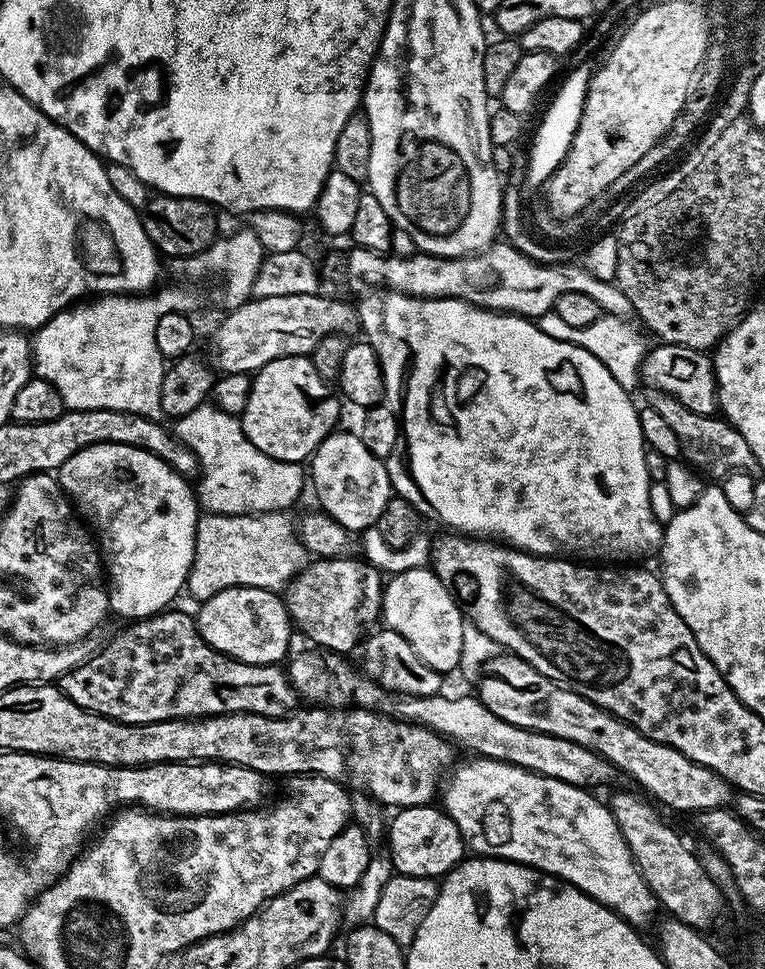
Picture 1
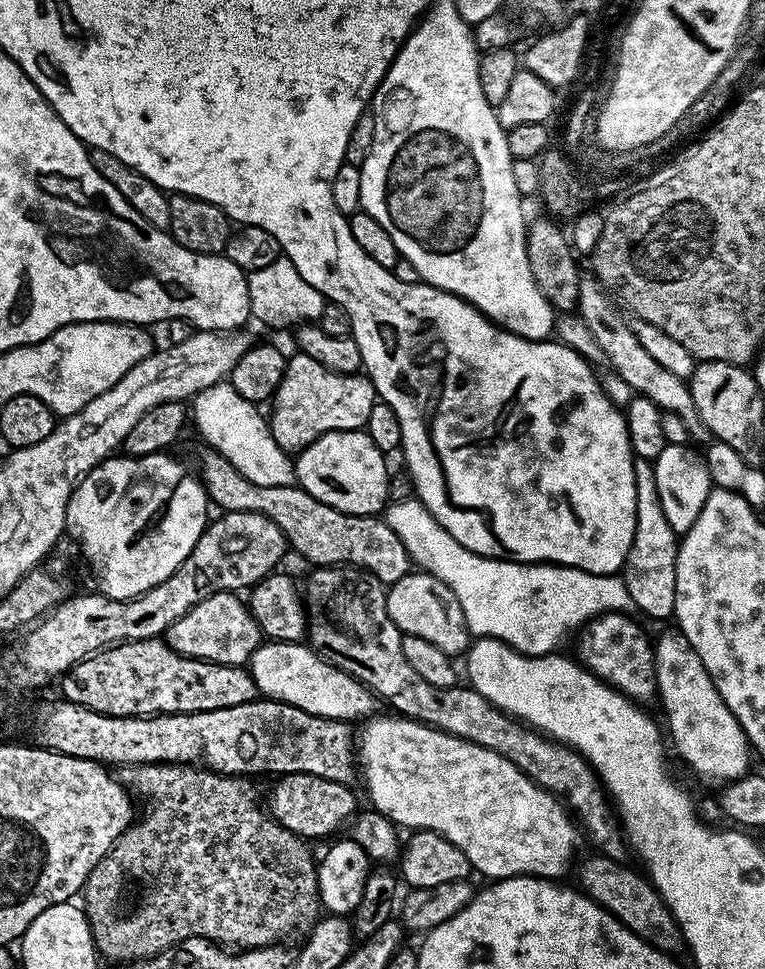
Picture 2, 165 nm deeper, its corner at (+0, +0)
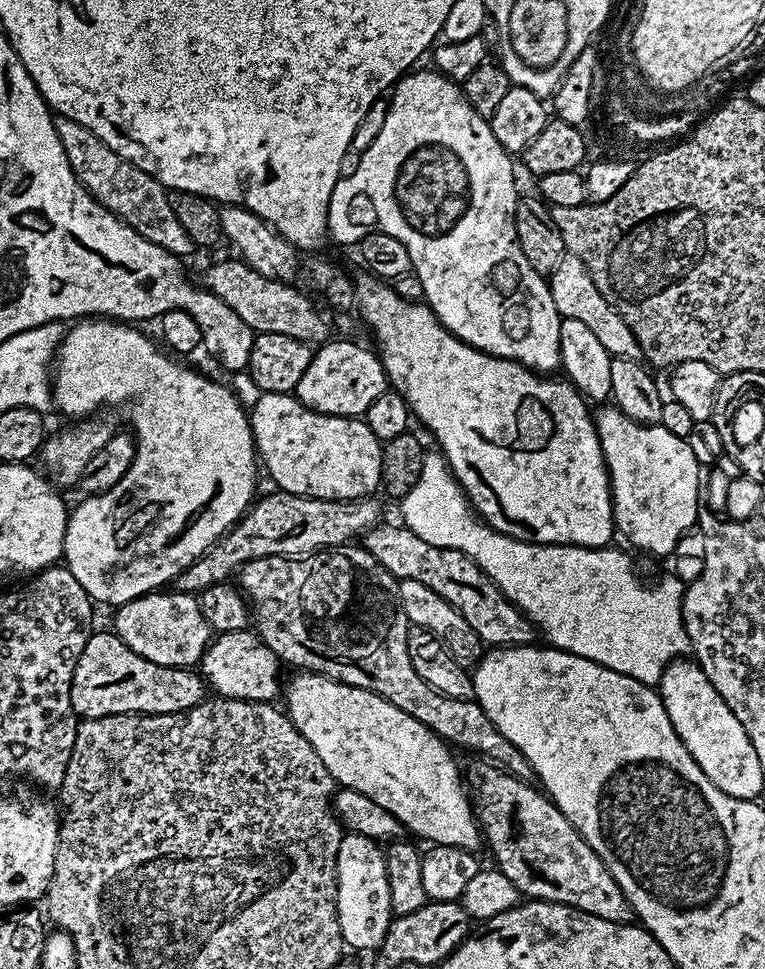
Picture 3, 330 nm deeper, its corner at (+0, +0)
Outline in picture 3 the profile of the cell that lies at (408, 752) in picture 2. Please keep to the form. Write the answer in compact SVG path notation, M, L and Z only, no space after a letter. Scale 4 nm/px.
M301 671L296 674L289 684L287 681L286 696L287 692L286 715L306 738L306 742L314 746L318 758L322 758L322 766L330 770L337 785L358 790L358 794L366 794L366 798L374 798L378 806L390 810L390 814L394 814L394 818L398 818L398 822L409 833L413 832L413 837L421 836L428 840L429 845L441 844L469 850L481 847L482 829L462 768L460 772L452 757L453 749L436 733L422 726L418 718L410 718L410 714L398 710L398 706L370 690L355 688L328 676L318 676L314 672Z

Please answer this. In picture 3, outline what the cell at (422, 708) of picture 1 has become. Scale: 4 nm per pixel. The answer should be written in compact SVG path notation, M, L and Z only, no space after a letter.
M255 631L219 633L209 644L204 656L198 665L207 687L213 693L229 700L262 700L275 701L276 695L281 695L282 680L280 684L281 661L277 660L269 648L260 641Z

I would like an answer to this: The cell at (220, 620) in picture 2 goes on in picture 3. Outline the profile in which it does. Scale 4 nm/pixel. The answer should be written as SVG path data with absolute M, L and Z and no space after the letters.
M153 590L119 605L115 609L114 631L134 654L142 654L150 662L163 668L187 668L199 665L204 652L214 639L212 627L200 609L200 601L193 593L175 590Z

